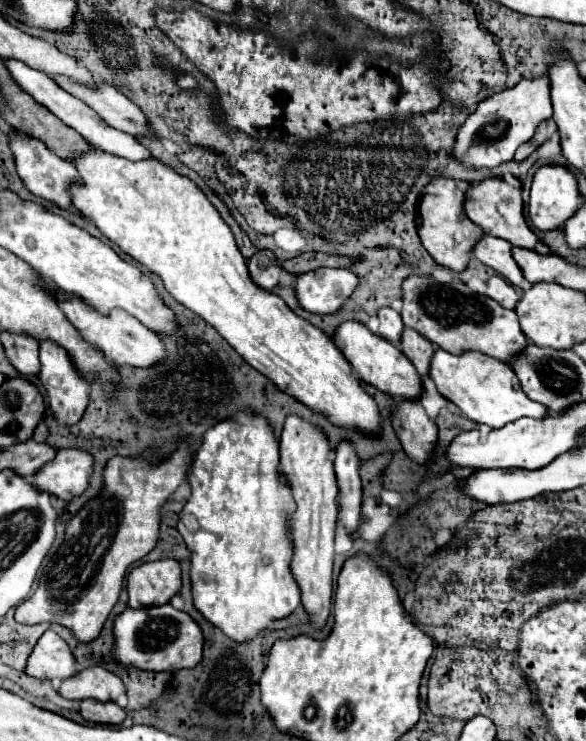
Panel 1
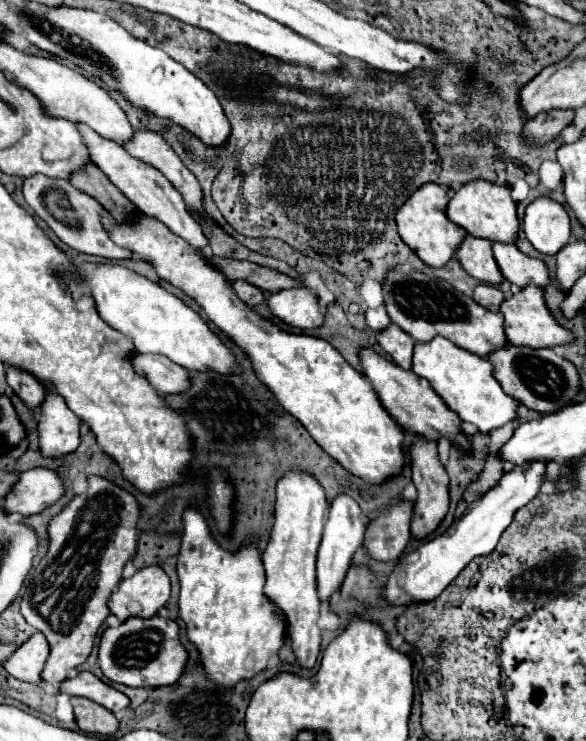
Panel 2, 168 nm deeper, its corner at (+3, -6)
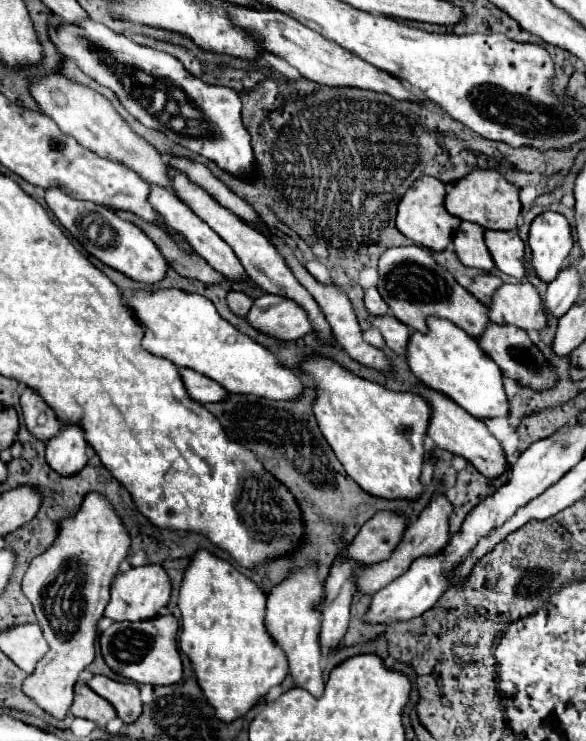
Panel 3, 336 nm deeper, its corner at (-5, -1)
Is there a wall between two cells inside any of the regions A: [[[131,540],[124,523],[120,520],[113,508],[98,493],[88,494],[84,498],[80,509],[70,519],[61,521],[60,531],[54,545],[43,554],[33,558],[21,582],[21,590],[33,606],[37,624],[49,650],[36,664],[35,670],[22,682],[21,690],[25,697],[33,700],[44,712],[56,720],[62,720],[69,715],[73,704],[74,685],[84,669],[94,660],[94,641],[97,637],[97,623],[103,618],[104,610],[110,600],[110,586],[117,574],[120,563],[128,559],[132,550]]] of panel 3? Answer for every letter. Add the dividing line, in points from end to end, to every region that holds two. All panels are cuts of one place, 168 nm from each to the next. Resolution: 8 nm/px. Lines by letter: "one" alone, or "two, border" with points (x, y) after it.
A: one

